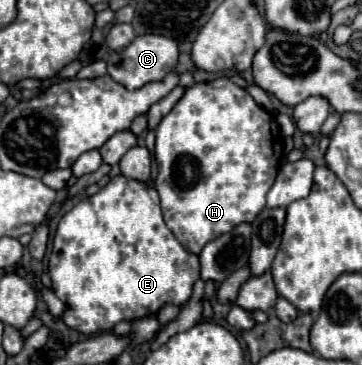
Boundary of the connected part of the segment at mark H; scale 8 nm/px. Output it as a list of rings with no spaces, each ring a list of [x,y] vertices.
[[[225,76],[193,84],[157,126],[157,184],[163,188],[159,194],[167,228],[187,252],[199,254],[207,242],[231,232],[231,228],[251,224],[265,208],[267,192],[275,182],[283,156],[283,136],[279,132],[279,124],[271,112],[259,108],[259,104],[243,88]]]

